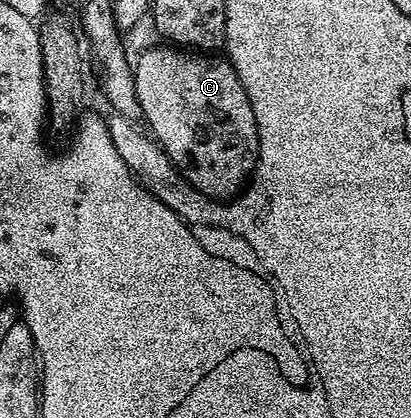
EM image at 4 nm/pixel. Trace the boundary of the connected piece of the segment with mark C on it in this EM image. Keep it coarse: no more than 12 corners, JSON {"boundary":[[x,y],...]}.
{"boundary":[[153,47],[133,80],[152,138],[196,191],[257,165],[228,58]]}

